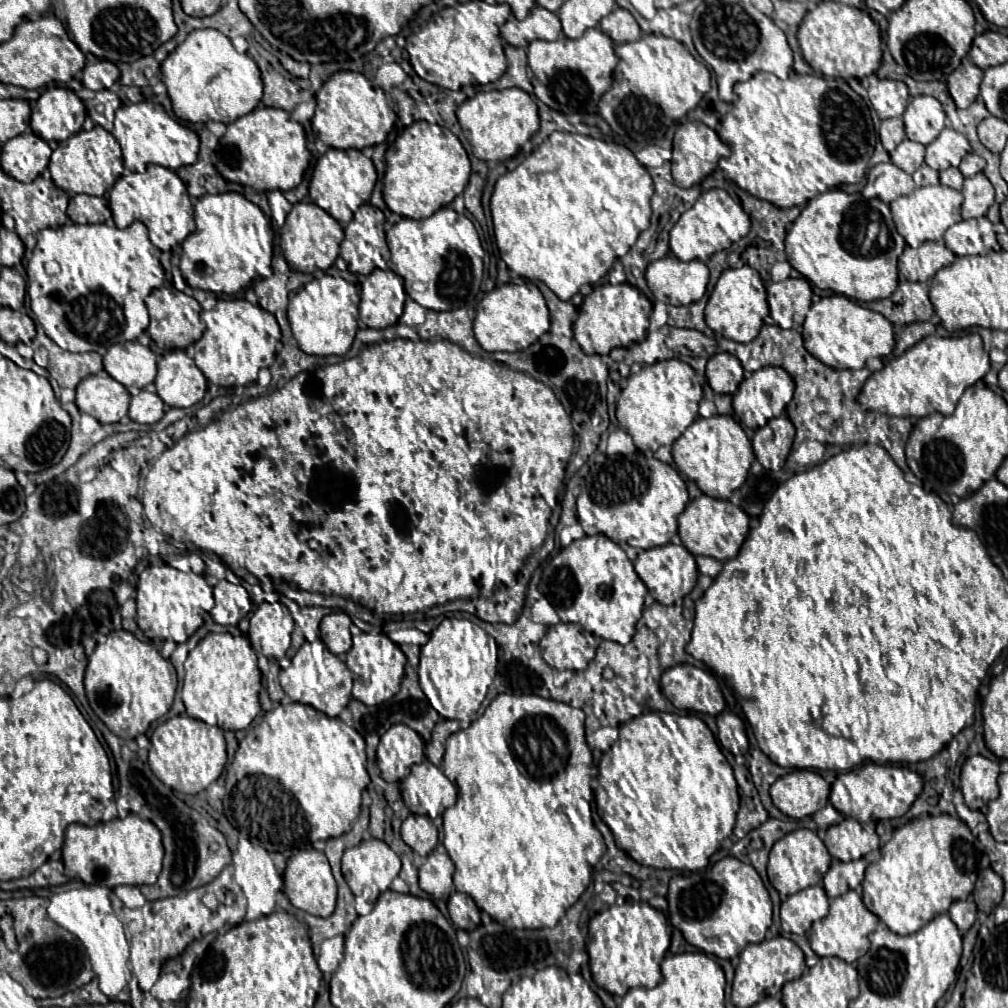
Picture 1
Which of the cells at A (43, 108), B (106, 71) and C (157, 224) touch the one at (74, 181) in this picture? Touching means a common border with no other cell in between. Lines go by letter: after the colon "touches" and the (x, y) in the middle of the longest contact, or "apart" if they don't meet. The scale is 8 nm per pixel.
A: touches (70, 136)
B: apart
C: touches (113, 184)

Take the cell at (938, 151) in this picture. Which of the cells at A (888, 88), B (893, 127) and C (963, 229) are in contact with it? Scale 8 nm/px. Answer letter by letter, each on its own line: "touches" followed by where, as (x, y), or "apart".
A: apart
B: apart
C: apart

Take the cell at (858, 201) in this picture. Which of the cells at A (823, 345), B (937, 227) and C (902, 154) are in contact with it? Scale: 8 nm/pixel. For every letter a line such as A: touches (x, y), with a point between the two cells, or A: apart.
A: touches (850, 298)
B: touches (895, 225)
C: apart

